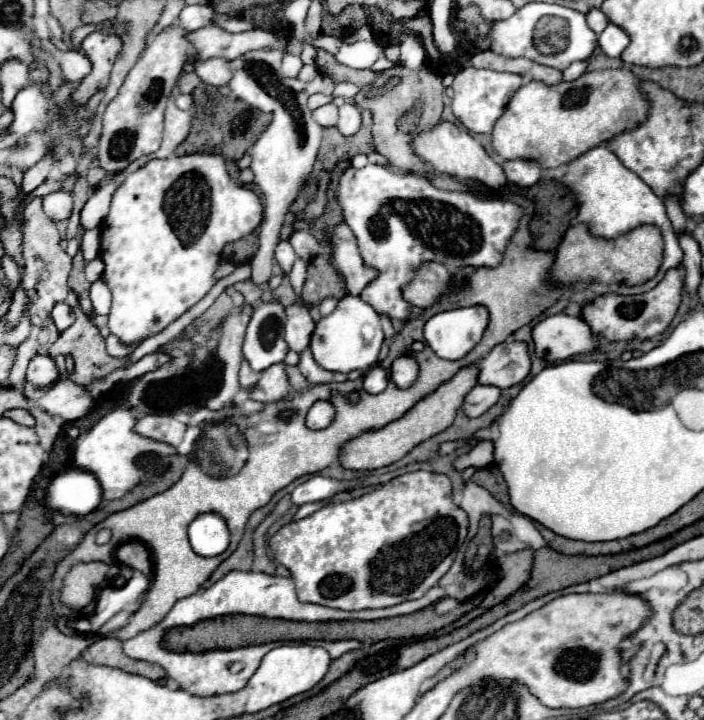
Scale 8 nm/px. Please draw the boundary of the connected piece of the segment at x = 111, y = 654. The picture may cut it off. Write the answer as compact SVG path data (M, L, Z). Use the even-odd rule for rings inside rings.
M101 638L95 644L91 644L81 656L89 662L89 664L99 664L99 666L113 666L113 668L121 668L125 672L133 672L133 674L141 674L145 678L151 680L161 680L165 678L165 670L159 664L151 664L151 662L139 662L133 658L127 658L123 648L121 648L121 640L117 638Z

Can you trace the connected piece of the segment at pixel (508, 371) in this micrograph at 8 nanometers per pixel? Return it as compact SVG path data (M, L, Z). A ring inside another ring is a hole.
M507 340L497 344L479 364L479 384L509 388L519 384L531 370L531 360L525 342Z

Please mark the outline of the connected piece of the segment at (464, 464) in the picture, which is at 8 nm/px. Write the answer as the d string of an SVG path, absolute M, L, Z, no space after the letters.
M475 444L469 454L457 458L455 468L457 468L457 470L465 470L465 468L469 468L469 466L485 468L485 466L489 466L489 464L493 464L493 452L491 452L491 450L479 450L479 444Z

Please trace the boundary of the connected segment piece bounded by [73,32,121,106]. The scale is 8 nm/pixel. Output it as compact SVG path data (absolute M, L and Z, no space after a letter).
M93 32L83 40L83 50L87 52L93 68L89 76L81 80L81 86L73 94L73 102L77 106L87 102L99 88L105 88L109 84L109 72L115 64L117 52L121 52L121 38Z

